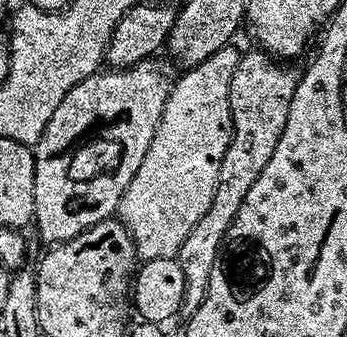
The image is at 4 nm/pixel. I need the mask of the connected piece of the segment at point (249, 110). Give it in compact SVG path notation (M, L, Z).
M259 50L243 53L232 72L232 80L228 84L230 143L224 152L224 160L220 160L214 199L208 212L204 212L192 232L188 232L176 255L180 272L184 274L181 313L186 316L194 314L196 308L200 308L208 292L208 276L212 276L212 264L216 264L218 247L221 246L228 228L234 223L240 204L244 204L248 188L256 184L256 176L264 172L268 160L272 160L272 152L276 152L276 144L288 120L290 101L298 87L300 70L294 66L281 66L270 59L273 57L269 53Z

